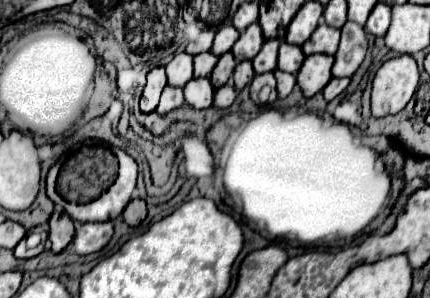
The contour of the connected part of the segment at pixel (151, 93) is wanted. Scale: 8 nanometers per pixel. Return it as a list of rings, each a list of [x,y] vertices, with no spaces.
[[[155,68],[147,74],[147,86],[145,86],[145,92],[141,98],[141,112],[145,112],[145,114],[155,112],[165,86],[167,86],[165,68]]]

